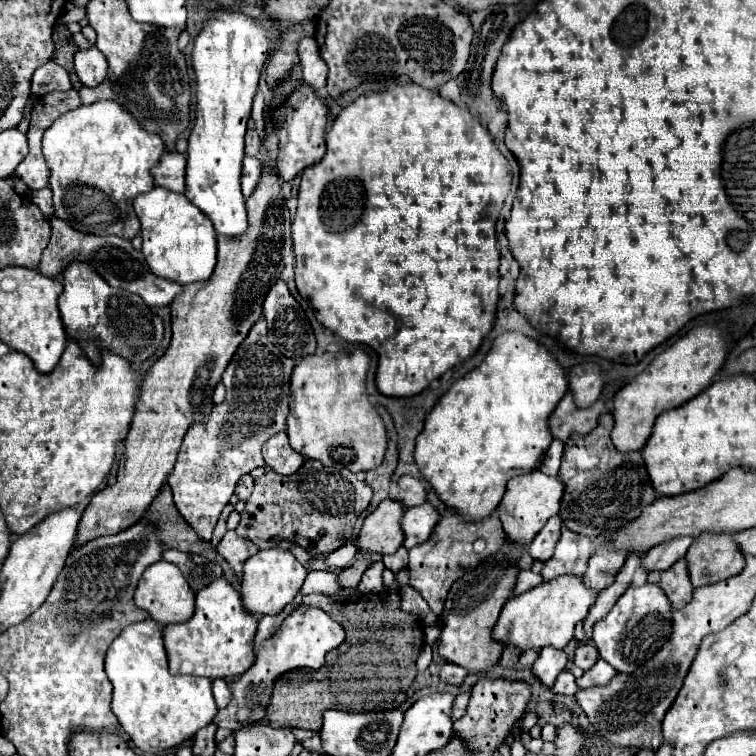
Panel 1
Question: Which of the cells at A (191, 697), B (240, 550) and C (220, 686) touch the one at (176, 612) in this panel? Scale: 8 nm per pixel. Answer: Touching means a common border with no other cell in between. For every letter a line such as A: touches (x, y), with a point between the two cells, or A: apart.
A: touches (155, 621)
B: apart
C: apart

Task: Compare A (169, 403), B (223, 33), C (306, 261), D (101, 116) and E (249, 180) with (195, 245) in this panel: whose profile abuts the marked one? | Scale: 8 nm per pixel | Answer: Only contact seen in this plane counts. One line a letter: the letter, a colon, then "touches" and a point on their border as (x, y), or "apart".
A: touches (213, 269)
B: touches (201, 211)
C: apart
D: touches (134, 208)
E: apart

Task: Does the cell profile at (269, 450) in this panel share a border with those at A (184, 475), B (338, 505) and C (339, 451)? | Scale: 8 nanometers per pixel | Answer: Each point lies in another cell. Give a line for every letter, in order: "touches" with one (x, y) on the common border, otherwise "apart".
A: touches (266, 441)
B: touches (288, 475)
C: touches (293, 447)

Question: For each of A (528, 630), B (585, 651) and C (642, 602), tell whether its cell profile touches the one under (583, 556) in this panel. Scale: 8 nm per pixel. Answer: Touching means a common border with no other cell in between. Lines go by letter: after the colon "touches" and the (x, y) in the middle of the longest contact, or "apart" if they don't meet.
A: touches (562, 576)
B: apart
C: apart

